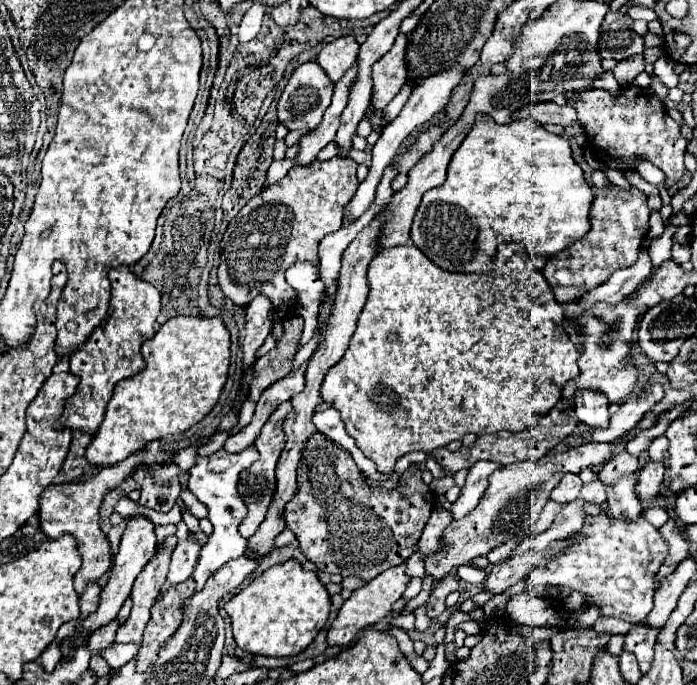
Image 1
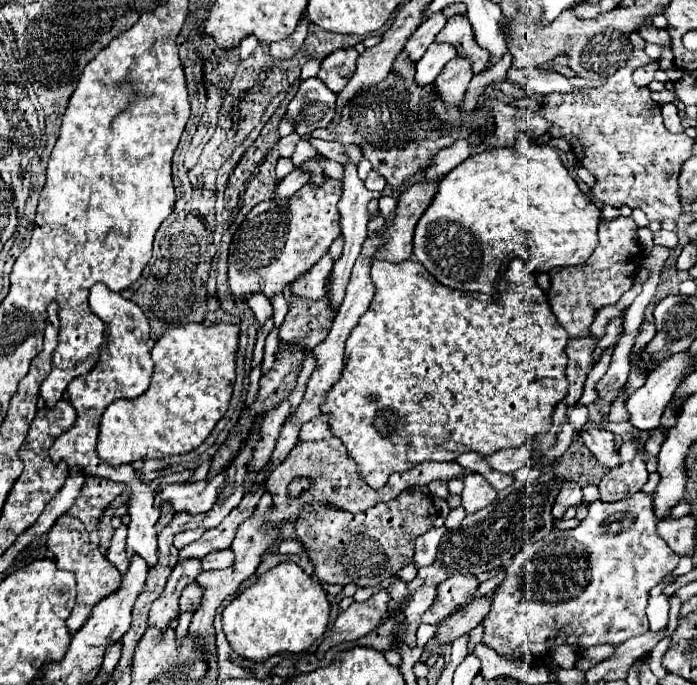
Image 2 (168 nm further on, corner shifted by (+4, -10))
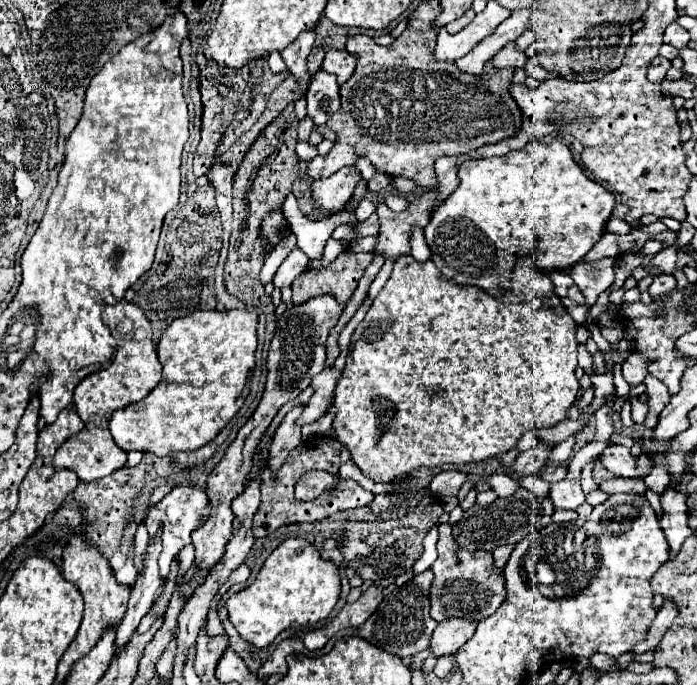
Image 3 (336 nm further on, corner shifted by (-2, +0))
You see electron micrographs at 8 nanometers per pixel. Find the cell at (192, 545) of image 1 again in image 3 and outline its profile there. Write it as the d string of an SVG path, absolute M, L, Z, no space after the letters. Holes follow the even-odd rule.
M298 405L292 411L288 411L288 415L284 417L284 421L280 423L280 427L274 433L274 443L270 447L270 459L268 459L268 467L272 467L272 471L280 469L284 465L290 449L300 445L300 441L302 441L300 429L296 427L296 419L300 417L302 407L304 405Z

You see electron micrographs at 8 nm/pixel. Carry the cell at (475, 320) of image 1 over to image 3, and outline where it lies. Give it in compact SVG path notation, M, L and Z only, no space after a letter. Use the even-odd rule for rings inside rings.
M400 255L394 259L394 271L384 285L384 289L378 293L374 299L370 311L366 317L358 323L356 331L352 333L352 349L346 359L346 367L342 373L342 379L338 381L338 389L334 395L334 411L336 417L332 421L332 427L336 431L336 439L342 441L350 455L352 461L360 467L360 471L374 479L376 483L390 483L398 475L412 473L418 467L436 467L444 463L478 463L490 457L498 457L512 449L516 441L522 437L524 431L528 429L542 429L542 427L554 427L558 425L570 405L574 403L574 397L578 395L580 383L574 375L574 369L578 367L576 359L576 323L562 305L560 297L554 293L554 285L550 277L536 267L534 257L520 257L516 261L514 273L520 273L524 279L524 289L520 291L506 291L506 297L496 299L488 295L486 291L478 287L468 287L468 285L456 285L450 283L438 269L436 265L428 259L424 263L414 261L410 255Z

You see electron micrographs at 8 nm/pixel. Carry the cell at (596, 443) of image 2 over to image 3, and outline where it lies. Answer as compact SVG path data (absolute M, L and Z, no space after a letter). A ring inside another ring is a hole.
M610 443L598 461L616 477L634 477L634 457L630 449L620 443Z

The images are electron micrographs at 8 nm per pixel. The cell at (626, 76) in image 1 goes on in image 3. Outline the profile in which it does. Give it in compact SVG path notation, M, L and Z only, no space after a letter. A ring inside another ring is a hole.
M656 57L648 67L648 79L650 81L662 81L666 77L666 71L670 69L670 61L664 57Z

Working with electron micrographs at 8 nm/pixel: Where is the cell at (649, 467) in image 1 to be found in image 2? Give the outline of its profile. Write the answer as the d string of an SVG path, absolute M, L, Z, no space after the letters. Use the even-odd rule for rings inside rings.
M638 491L616 503L594 501L588 507L588 517L576 529L554 529L544 539L528 543L512 559L506 569L504 581L494 593L492 611L482 621L482 643L494 649L498 655L518 659L534 645L538 645L540 651L547 652L553 652L560 645L560 641L574 649L588 649L606 643L616 647L630 637L646 633L648 593L654 585L662 581L664 575L672 573L678 567L678 555L664 543L664 539L660 539L660 535L656 535L656 525L658 519L654 517L652 495Z

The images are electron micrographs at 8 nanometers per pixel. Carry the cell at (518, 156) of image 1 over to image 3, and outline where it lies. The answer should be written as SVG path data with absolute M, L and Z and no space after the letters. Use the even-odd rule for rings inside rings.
M558 137L550 145L530 141L522 149L502 157L464 161L458 169L458 179L458 189L432 211L424 227L424 237L432 251L430 259L454 283L476 285L494 297L510 287L510 273L520 257L532 255L542 271L568 269L578 263L602 237L606 221L616 205L610 191L582 173L570 149Z

